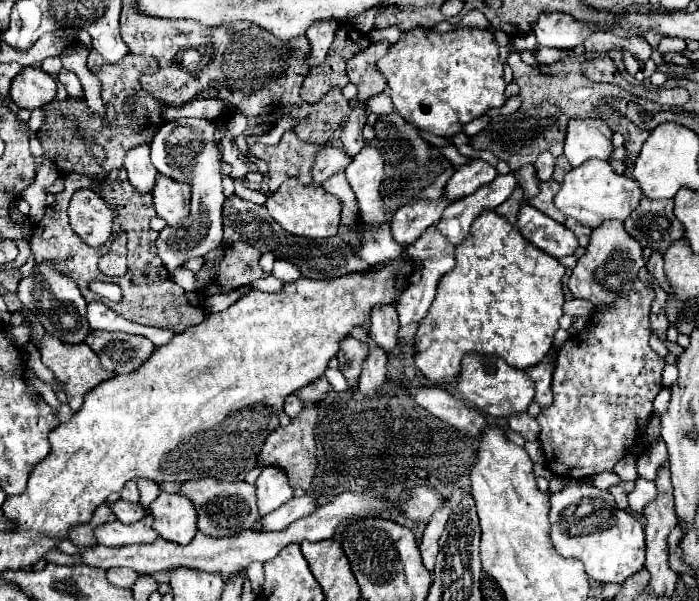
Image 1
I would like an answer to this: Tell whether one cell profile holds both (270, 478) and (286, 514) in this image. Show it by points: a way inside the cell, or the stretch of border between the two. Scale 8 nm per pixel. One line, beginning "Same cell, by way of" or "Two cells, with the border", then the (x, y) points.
Two cells, with the border (262, 531), (261, 521), (270, 512), (277, 510), (282, 504), (285, 504), (293, 497)

